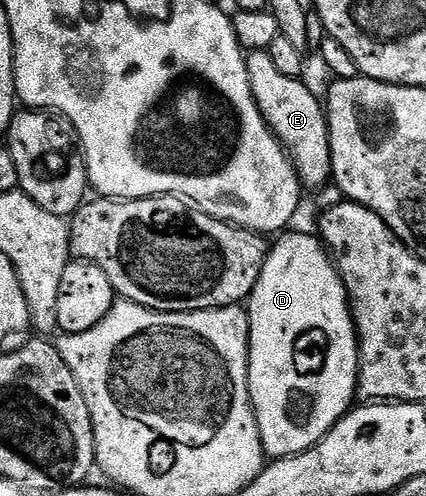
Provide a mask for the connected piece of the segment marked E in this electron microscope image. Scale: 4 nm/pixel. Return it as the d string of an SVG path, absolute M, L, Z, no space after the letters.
M252 51L246 57L246 76L265 123L292 160L300 184L305 190L320 189L332 176L332 152L328 138L328 115L325 106L307 89L299 77L287 77L274 67L266 51Z

